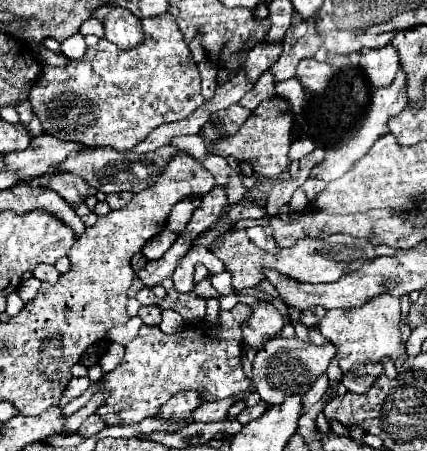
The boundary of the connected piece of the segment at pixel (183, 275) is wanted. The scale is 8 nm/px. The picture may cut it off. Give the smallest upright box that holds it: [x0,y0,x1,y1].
[173,246,209,292]

